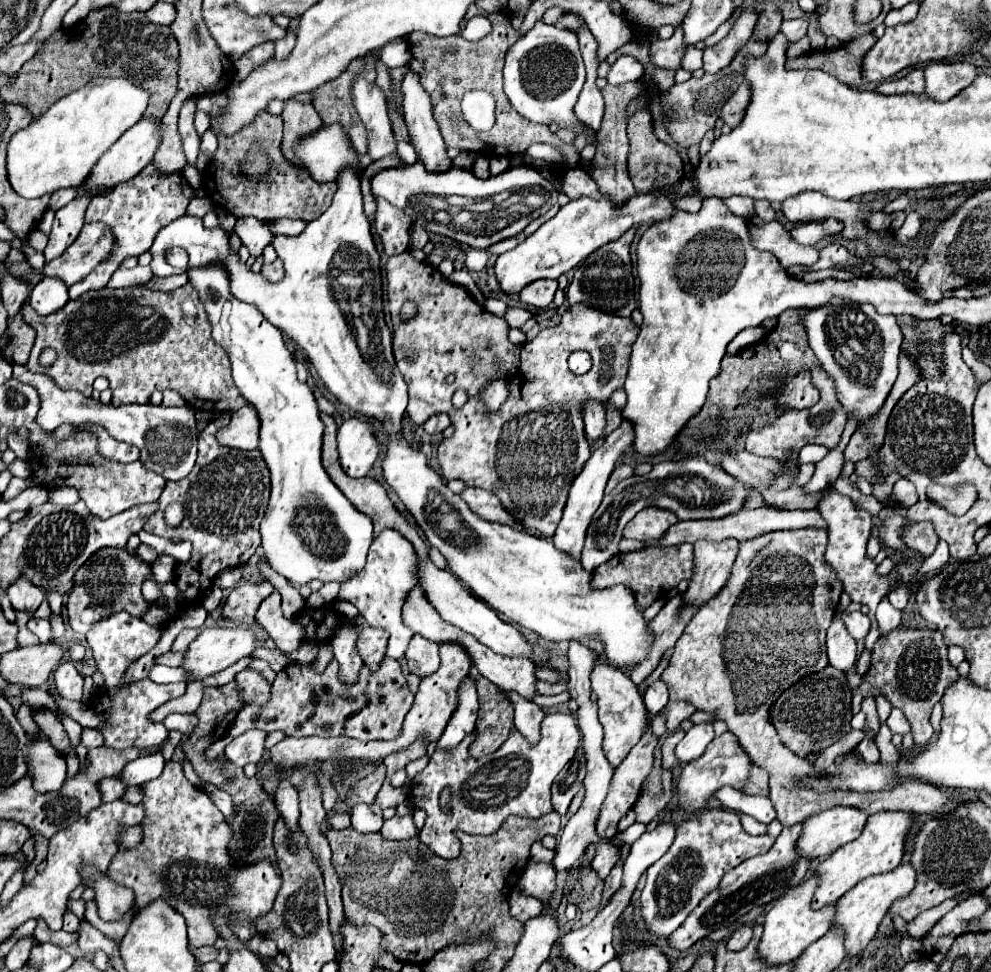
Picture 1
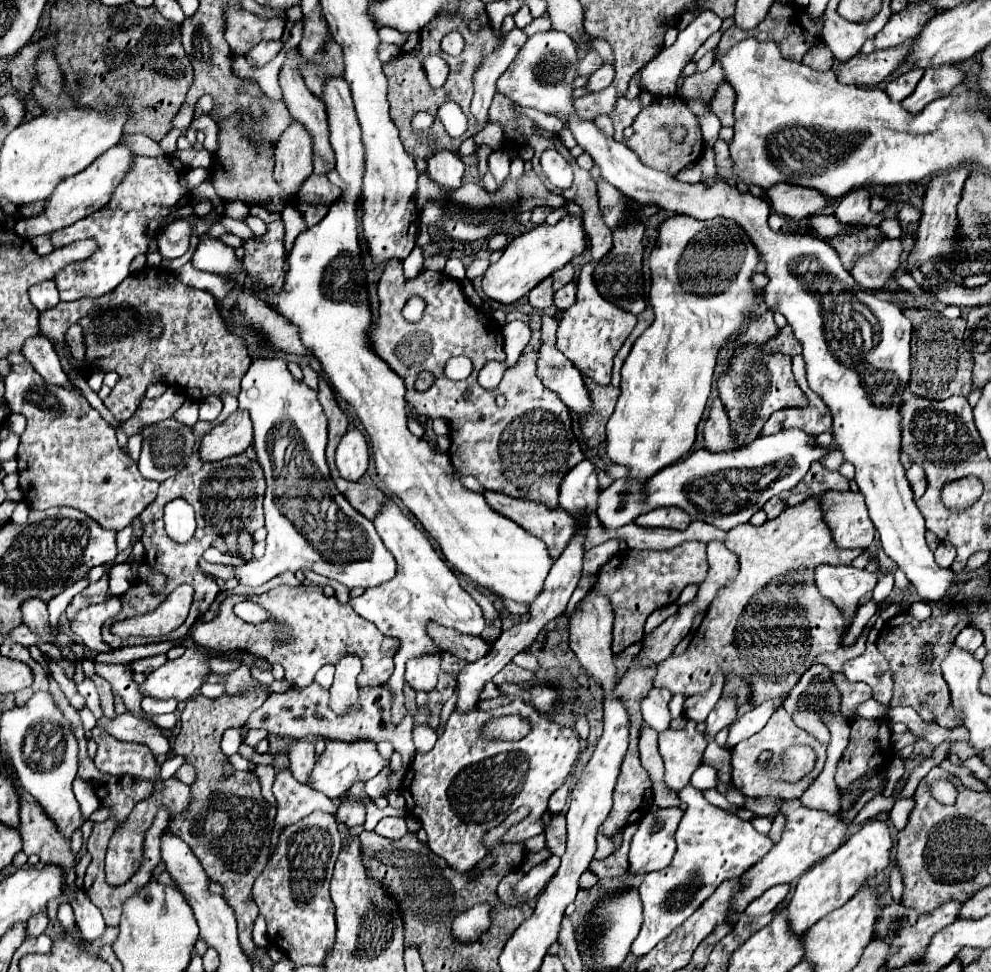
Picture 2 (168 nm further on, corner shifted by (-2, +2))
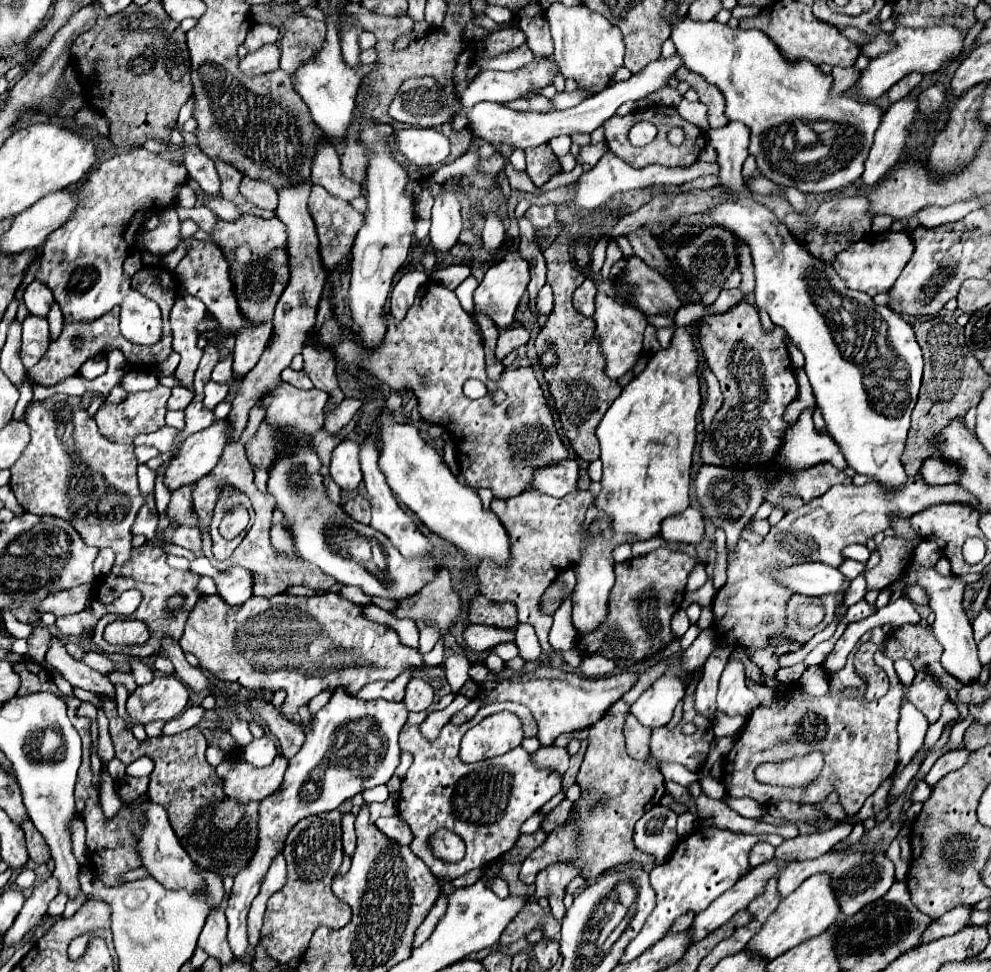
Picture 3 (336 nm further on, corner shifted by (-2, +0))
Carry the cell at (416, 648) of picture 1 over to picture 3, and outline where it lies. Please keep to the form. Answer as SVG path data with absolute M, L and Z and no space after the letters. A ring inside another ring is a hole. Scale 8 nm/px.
M414 677L414 679L410 679L410 683L406 687L404 705L408 711L424 711L432 703L432 697L434 697L434 691L432 691L430 683Z

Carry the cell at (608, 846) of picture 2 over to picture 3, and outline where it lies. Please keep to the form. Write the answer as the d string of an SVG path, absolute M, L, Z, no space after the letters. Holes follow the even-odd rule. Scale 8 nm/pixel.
M564 799L558 807L554 807L554 809L546 815L546 819L544 819L544 823L542 823L542 829L544 829L546 833L552 833L556 827L560 827L560 825L564 825L564 823L568 821L568 817L572 815L572 811L574 811L574 803L570 803L568 799Z

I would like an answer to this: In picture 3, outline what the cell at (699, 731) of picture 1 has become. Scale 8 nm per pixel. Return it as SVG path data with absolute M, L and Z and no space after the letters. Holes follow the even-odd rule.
M728 663L720 677L718 691L718 711L726 715L744 715L748 717L754 707L758 707L754 691L748 689L742 663Z

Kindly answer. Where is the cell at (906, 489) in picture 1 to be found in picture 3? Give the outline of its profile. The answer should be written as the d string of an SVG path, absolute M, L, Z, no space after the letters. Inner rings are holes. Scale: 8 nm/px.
M928 457L922 467L920 467L920 477L928 487L938 487L938 485L950 485L956 481L954 467L944 463L938 457Z

